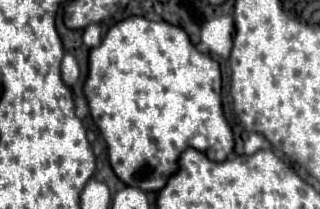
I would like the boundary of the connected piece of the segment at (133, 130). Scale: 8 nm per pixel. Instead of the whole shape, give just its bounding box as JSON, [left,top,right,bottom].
[84,17,234,191]

